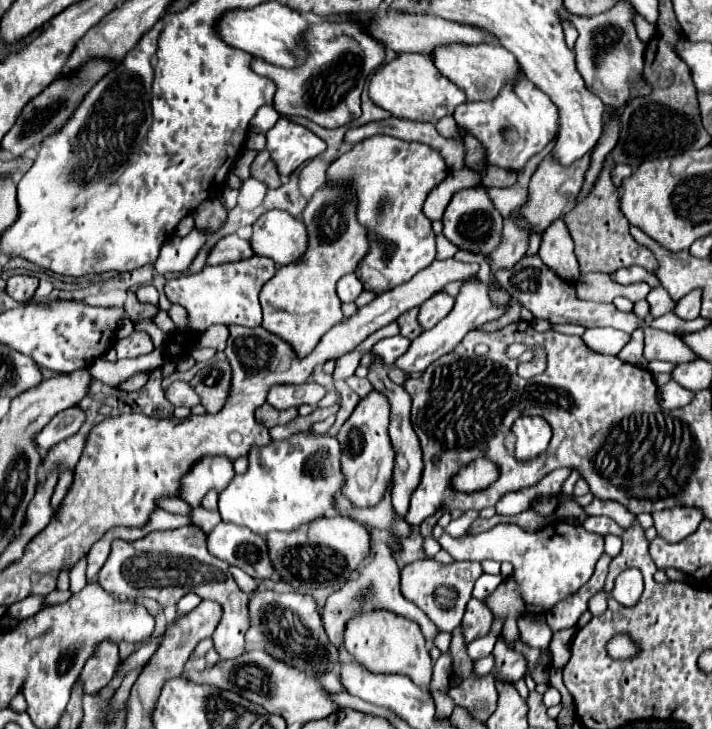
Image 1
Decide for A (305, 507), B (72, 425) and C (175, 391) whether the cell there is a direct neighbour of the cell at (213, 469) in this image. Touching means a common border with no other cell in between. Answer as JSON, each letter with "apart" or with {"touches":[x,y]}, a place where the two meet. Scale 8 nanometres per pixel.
{"A":{"touches":[228,484]},"B":"apart","C":"apart"}

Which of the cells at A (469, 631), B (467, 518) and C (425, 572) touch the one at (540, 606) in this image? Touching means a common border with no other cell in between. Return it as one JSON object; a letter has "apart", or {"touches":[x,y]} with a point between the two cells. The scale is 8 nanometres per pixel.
{"A":{"touches":[489,608]},"B":{"touches":[456,537]},"C":{"touches":[468,559]}}

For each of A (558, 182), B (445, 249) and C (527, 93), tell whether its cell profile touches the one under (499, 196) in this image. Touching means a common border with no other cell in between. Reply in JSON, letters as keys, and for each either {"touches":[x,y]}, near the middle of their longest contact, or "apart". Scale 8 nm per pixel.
{"A":{"touches":[529,182]},"B":"apart","C":{"touches":[534,155]}}

